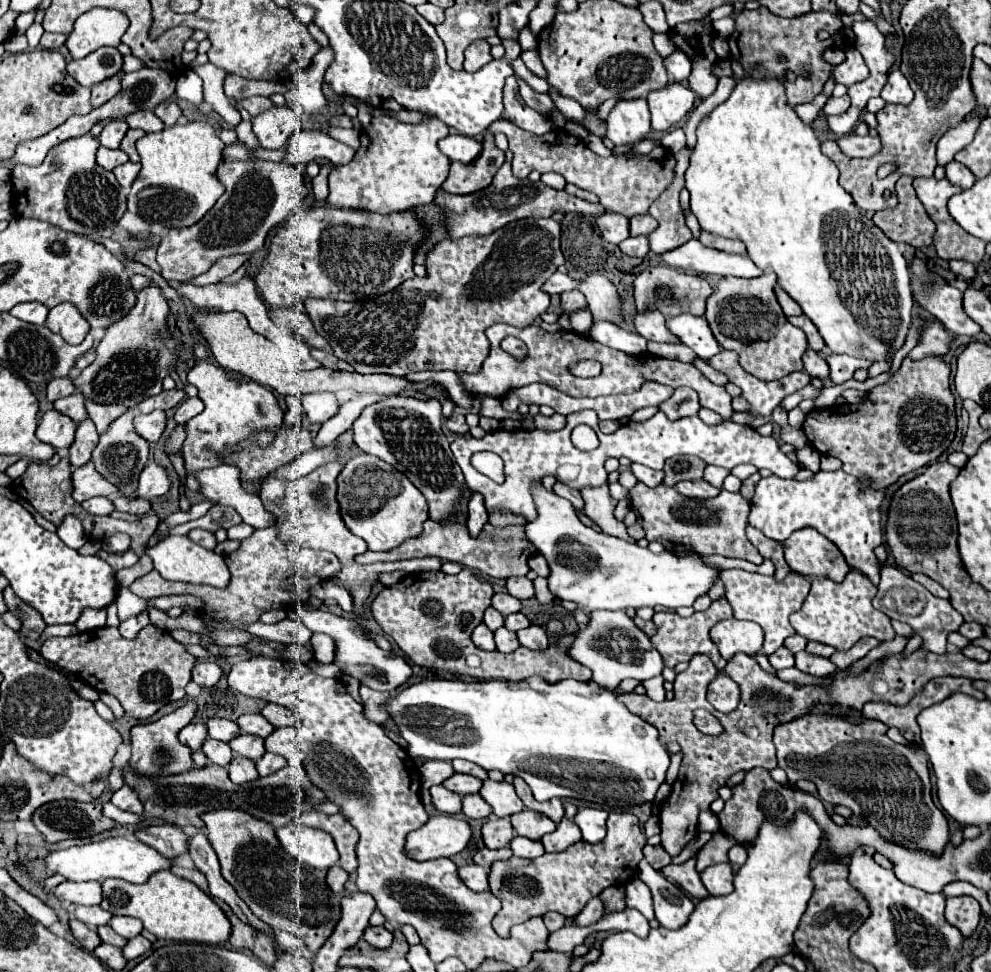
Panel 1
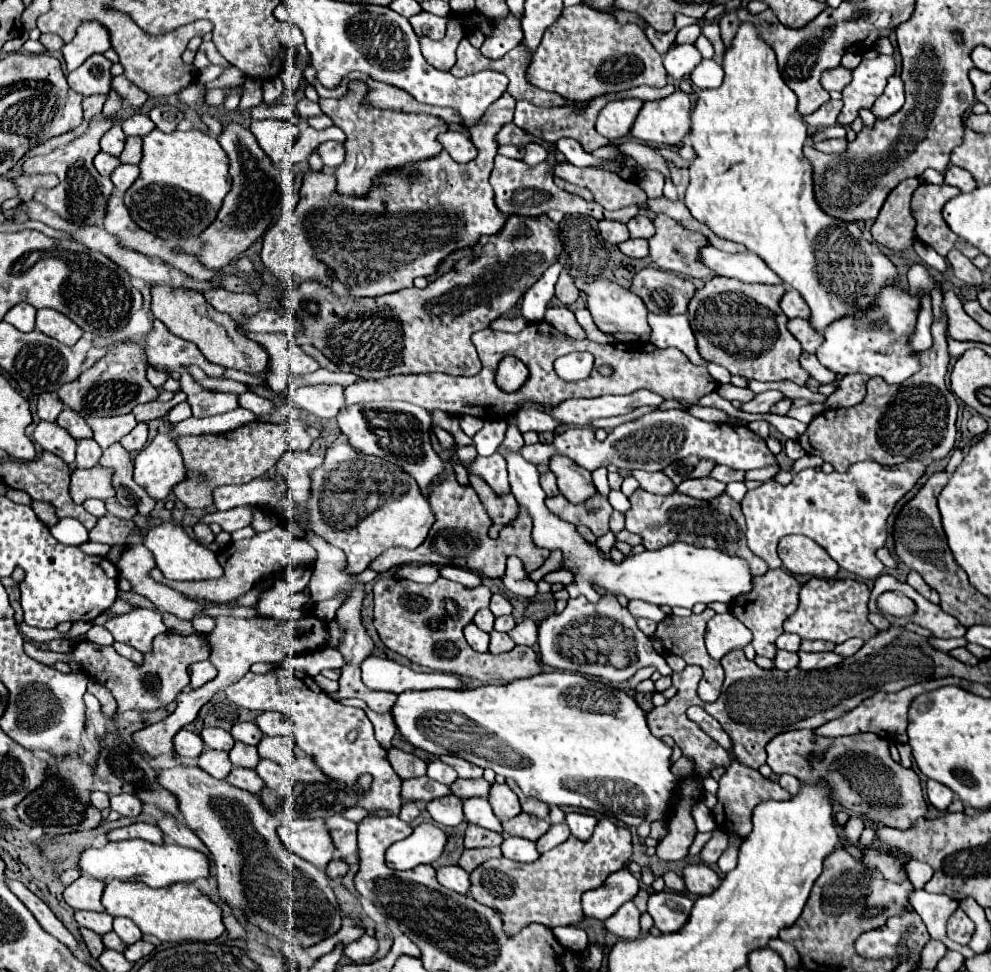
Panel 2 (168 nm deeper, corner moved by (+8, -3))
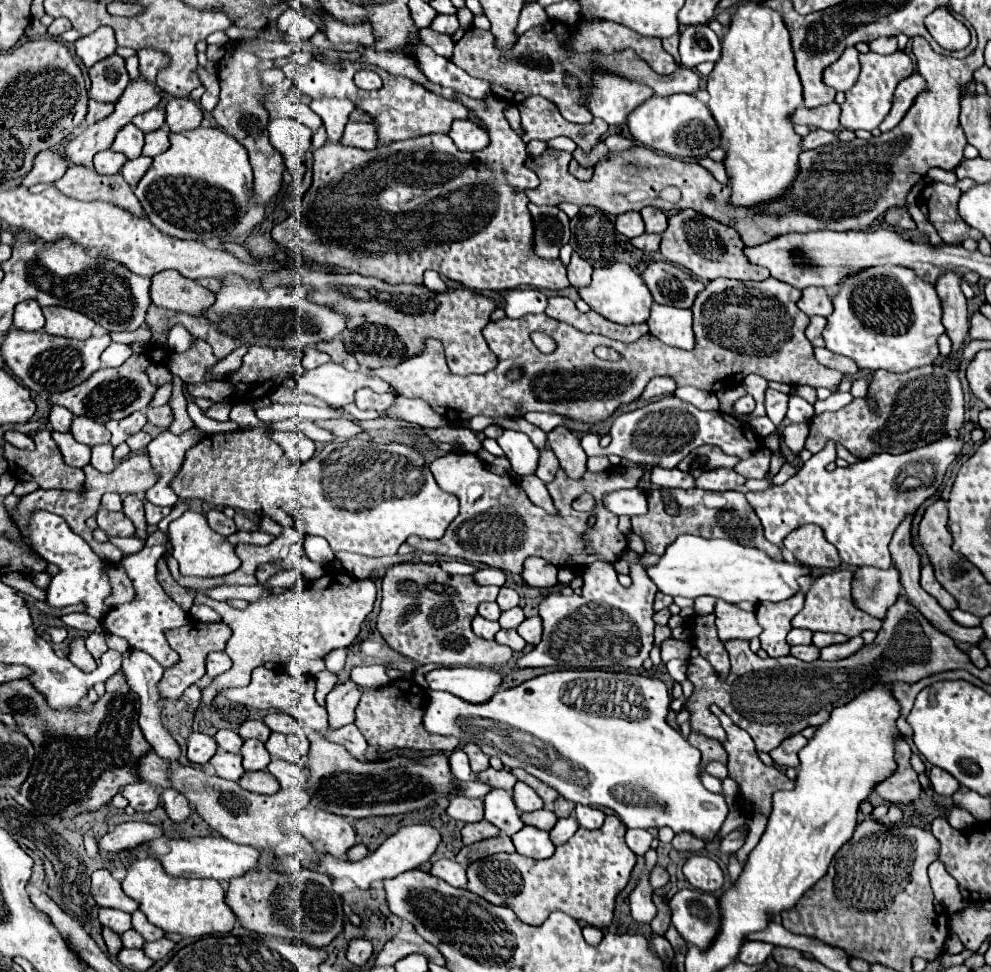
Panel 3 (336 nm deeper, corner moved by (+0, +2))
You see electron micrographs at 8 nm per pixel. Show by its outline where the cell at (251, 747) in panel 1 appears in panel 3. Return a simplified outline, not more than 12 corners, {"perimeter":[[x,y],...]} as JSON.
{"perimeter":[[245,740],[241,746],[243,768],[267,770],[271,762],[265,744]]}

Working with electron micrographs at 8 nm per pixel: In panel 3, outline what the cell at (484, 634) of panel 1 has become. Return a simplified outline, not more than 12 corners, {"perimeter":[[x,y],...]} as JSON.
{"perimeter":[[473,618],[473,632],[485,640],[493,640],[499,630],[499,622]]}

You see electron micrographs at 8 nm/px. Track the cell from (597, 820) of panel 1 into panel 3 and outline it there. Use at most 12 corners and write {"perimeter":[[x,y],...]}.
{"perimeter":[[575,806],[577,822],[587,830],[601,828],[605,814],[599,808]]}

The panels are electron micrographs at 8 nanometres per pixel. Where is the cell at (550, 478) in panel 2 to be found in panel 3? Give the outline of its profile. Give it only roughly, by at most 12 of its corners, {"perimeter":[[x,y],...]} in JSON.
{"perimeter":[[549,448],[539,454],[535,476],[551,482],[559,470],[555,454]]}

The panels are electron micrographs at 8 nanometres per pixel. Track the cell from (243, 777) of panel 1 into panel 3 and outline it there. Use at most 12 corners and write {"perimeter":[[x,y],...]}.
{"perimeter":[[245,772],[239,784],[255,794],[275,794],[271,772]]}

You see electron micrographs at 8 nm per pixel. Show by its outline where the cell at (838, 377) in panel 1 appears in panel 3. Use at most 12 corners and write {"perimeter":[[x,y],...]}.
{"perimeter":[[871,266],[831,296],[827,350],[861,370],[939,360],[935,284]]}

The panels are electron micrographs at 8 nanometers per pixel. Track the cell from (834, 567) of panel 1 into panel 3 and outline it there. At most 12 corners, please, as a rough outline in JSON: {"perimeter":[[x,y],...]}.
{"perimeter":[[799,526],[785,548],[809,568],[841,564],[823,530]]}

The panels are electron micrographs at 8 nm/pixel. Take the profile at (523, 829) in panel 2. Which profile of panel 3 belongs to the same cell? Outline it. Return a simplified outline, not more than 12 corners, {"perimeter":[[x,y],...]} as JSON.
{"perimeter":[[551,810],[521,816],[525,824],[553,830],[557,816]]}

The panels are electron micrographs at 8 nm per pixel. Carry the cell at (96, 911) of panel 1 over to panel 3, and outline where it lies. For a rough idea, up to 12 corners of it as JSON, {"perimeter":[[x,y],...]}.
{"perimeter":[[111,908],[99,910],[103,926],[117,934],[131,930],[131,914]]}

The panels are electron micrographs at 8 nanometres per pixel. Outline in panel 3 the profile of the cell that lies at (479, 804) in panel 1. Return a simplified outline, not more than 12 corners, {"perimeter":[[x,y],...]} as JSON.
{"perimeter":[[491,790],[485,820],[507,836],[525,826],[513,792]]}

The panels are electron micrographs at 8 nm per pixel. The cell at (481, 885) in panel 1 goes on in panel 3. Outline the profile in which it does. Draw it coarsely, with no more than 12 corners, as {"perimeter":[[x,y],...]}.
{"perimeter":[[455,860],[433,862],[429,874],[465,888],[465,868]]}

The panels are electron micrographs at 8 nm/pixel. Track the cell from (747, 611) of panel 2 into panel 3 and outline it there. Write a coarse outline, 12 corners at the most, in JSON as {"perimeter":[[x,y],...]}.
{"perimeter":[[805,594],[757,606],[761,648],[771,658],[789,654],[785,636]]}

